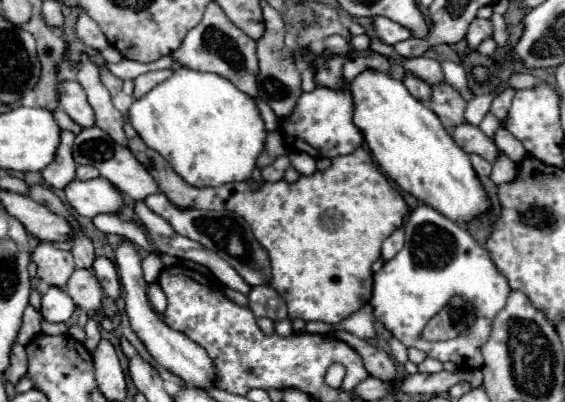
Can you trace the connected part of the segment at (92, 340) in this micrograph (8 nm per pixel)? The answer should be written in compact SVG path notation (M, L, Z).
M90 318L84 330L86 330L86 342L84 342L84 346L88 348L88 352L92 352L92 350L96 350L98 342L100 342L100 330L98 330L98 324Z

